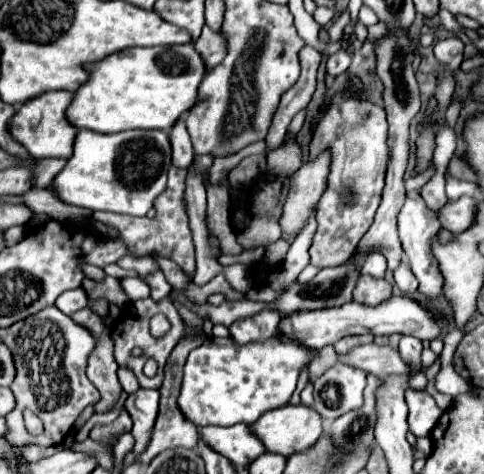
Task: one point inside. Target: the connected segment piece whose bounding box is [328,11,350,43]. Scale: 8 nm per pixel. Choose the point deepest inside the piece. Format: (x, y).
(335, 31)

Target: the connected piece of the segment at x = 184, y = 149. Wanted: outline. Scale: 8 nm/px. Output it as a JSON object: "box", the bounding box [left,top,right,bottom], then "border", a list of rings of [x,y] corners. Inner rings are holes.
{"box":[168,119,194,169],"border":[[[178,119],[174,123],[174,127],[168,131],[168,137],[170,137],[170,145],[172,145],[172,165],[186,169],[194,159],[194,149],[192,149],[184,119]]]}

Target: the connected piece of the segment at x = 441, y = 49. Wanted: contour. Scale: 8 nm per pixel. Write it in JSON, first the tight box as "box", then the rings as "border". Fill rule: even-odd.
{"box":[433,39,464,69],"border":[[[446,39],[446,41],[437,42],[433,52],[439,61],[447,64],[451,69],[458,69],[462,61],[462,49],[464,49],[464,43],[460,39]]]}

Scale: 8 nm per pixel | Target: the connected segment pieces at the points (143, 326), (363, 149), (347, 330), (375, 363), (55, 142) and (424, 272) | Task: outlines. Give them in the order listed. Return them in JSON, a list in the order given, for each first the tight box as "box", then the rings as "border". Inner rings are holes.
[{"box":[110,299,186,389],"border":[[[142,299],[142,301],[136,301],[136,303],[130,303],[128,307],[124,307],[118,323],[114,325],[110,331],[110,337],[112,337],[114,343],[114,357],[118,361],[118,365],[126,365],[126,361],[130,361],[130,367],[134,369],[134,373],[138,375],[138,381],[142,387],[146,389],[158,389],[162,385],[162,375],[164,375],[164,365],[166,365],[166,359],[168,355],[172,353],[174,345],[178,345],[178,341],[182,341],[182,337],[186,337],[186,325],[182,325],[182,317],[178,317],[178,309],[174,307],[174,303],[170,299],[164,299],[162,303],[154,303],[152,299]],[[156,313],[164,313],[170,317],[170,323],[172,323],[172,329],[164,335],[164,337],[152,337],[150,331],[148,331],[148,321],[150,317],[154,317]],[[134,347],[140,347],[144,353],[140,357],[134,357],[132,355],[132,349]],[[148,357],[154,357],[158,361],[158,373],[156,377],[146,377],[142,373],[142,367],[146,363]]]},{"box":[310,79,388,269],"border":[[[354,79],[348,91],[342,91],[334,97],[330,109],[320,119],[310,141],[310,155],[316,157],[320,151],[332,151],[332,167],[328,175],[328,187],[318,203],[316,221],[318,229],[310,245],[310,263],[326,269],[346,263],[368,227],[372,225],[374,213],[380,205],[380,193],[384,187],[386,161],[388,161],[388,123],[382,107],[368,101],[366,93],[360,87],[360,81]]]},{"box":[280,297,444,349],"border":[[[390,297],[388,301],[376,305],[376,307],[366,307],[360,303],[346,303],[342,307],[332,307],[332,309],[318,309],[318,311],[294,311],[288,313],[280,319],[280,335],[286,335],[310,349],[322,349],[326,345],[332,345],[334,341],[346,337],[346,335],[358,335],[358,333],[372,333],[372,335],[392,335],[392,333],[402,333],[402,335],[412,335],[418,337],[420,341],[428,339],[432,341],[438,337],[440,329],[444,327],[444,321],[438,319],[436,315],[428,313],[424,307],[420,307],[414,299],[410,297]]]},{"box":[338,345,410,377],"border":[[[358,345],[350,349],[346,355],[338,355],[340,363],[364,369],[366,373],[372,373],[376,377],[388,375],[388,373],[404,373],[408,375],[410,367],[400,359],[398,351],[390,347],[380,347],[380,345]]]},{"box":[8,91,76,159],"border":[[[48,91],[42,93],[30,101],[26,101],[24,105],[20,105],[16,109],[16,113],[12,115],[12,119],[8,121],[8,131],[12,135],[14,141],[22,143],[26,147],[26,151],[40,159],[40,157],[70,157],[72,155],[72,143],[76,137],[76,129],[66,121],[64,111],[72,101],[72,93],[70,91]]]},{"box":[398,191,442,303],"border":[[[410,191],[406,193],[406,201],[400,209],[400,215],[398,215],[398,229],[400,229],[400,241],[402,241],[402,247],[404,247],[404,253],[410,261],[410,267],[412,267],[412,273],[416,275],[418,283],[420,283],[420,293],[422,297],[426,299],[426,303],[436,303],[438,297],[442,295],[442,273],[438,269],[438,261],[434,261],[434,253],[430,253],[430,245],[440,229],[440,221],[436,217],[434,211],[430,211],[424,203],[424,199],[420,197],[418,191]]]}]

